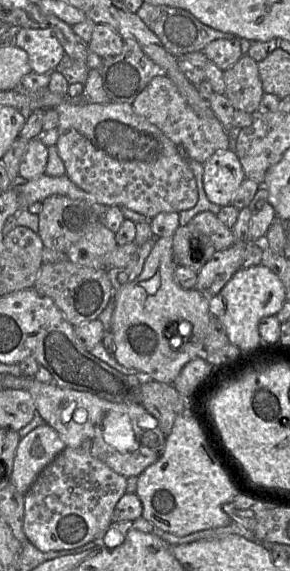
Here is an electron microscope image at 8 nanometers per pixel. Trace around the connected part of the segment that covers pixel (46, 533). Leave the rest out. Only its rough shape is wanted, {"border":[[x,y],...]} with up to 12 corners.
{"border":[[67,447],[25,494],[42,552],[99,540],[127,478]]}

